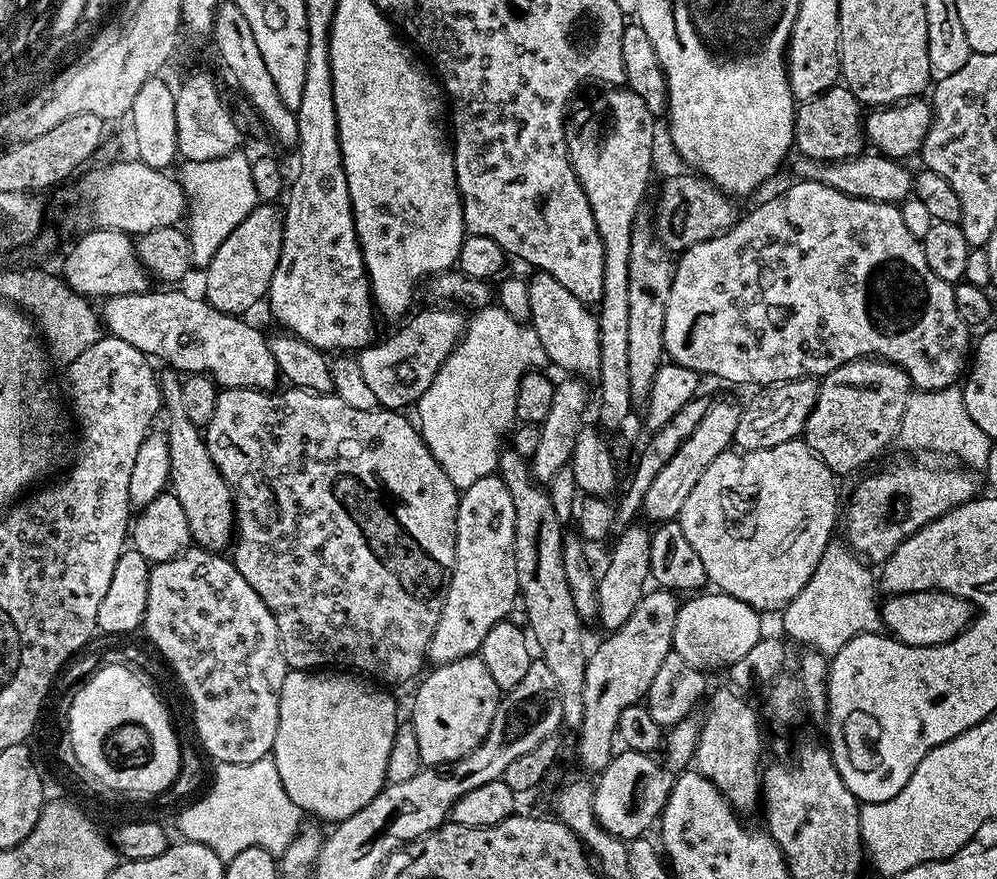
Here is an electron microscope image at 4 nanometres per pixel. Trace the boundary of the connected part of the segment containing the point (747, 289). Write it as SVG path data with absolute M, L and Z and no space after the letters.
M797 179L795 183L785 192L780 192L777 196L762 201L757 208L750 209L748 216L741 215L720 236L698 242L679 253L672 273L672 293L666 306L665 353L684 368L699 372L705 377L717 376L728 384L767 386L781 384L783 380L797 380L803 376L822 378L846 362L872 357L897 364L912 379L913 385L919 391L933 392L953 387L965 375L966 365L970 360L970 326L964 321L962 314L958 314L953 285L942 282L942 278L938 278L938 274L930 270L921 237L906 230L906 222L902 222L899 207L895 203L852 197L820 181Z

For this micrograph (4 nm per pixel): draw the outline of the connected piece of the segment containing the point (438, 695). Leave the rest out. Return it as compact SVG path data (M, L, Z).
M476 654L435 665L431 670L428 677L425 675L419 681L420 689L416 692L410 719L414 734L418 734L425 765L439 766L460 760L482 743L490 730L490 722L494 722L502 689L490 678L490 670L486 670Z

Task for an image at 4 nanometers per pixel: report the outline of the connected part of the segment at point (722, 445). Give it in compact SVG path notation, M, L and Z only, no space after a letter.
M722 400L718 404L709 403L705 407L702 422L694 426L694 434L678 446L674 458L662 466L658 478L654 478L654 483L650 490L646 490L642 516L645 521L652 520L653 525L667 524L675 521L679 517L682 506L686 506L686 498L690 490L694 490L694 485L698 483L698 478L702 478L706 466L718 458L718 454L729 451L733 447L738 430L738 418L740 417L741 405L731 404L728 400Z

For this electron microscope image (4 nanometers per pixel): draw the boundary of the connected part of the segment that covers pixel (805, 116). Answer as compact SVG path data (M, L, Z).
M847 86L827 88L809 100L799 101L794 126L794 148L801 157L821 161L854 159L866 148L866 116L860 99Z

